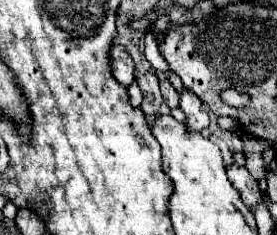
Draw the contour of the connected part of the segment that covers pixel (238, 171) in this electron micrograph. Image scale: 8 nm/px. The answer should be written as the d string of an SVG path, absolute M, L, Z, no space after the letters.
M229 166L227 168L227 176L231 180L231 184L239 190L241 194L241 200L249 206L249 208L255 208L255 204L259 202L261 198L261 190L257 186L257 180L249 174L249 170L245 166Z

